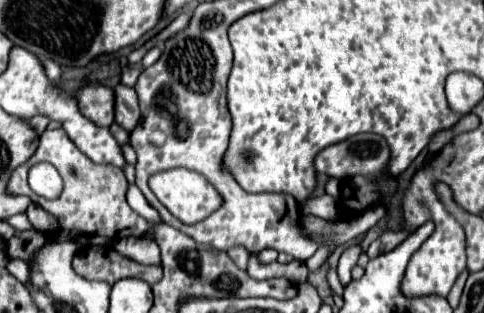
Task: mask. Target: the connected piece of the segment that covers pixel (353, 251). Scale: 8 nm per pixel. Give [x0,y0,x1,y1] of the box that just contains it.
[337,244,361,286]

